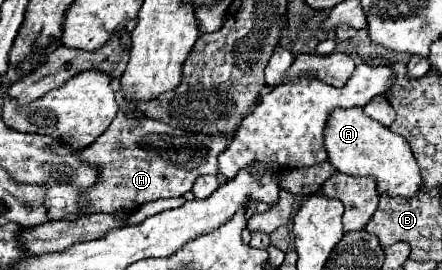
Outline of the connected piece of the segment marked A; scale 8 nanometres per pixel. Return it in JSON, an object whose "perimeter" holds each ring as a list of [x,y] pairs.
{"perimeter":[[[361,107],[333,109],[325,125],[325,151],[327,159],[345,175],[369,175],[377,179],[377,191],[397,197],[415,195],[421,183],[417,161],[409,151],[403,137],[391,133],[385,125],[369,119]]]}

